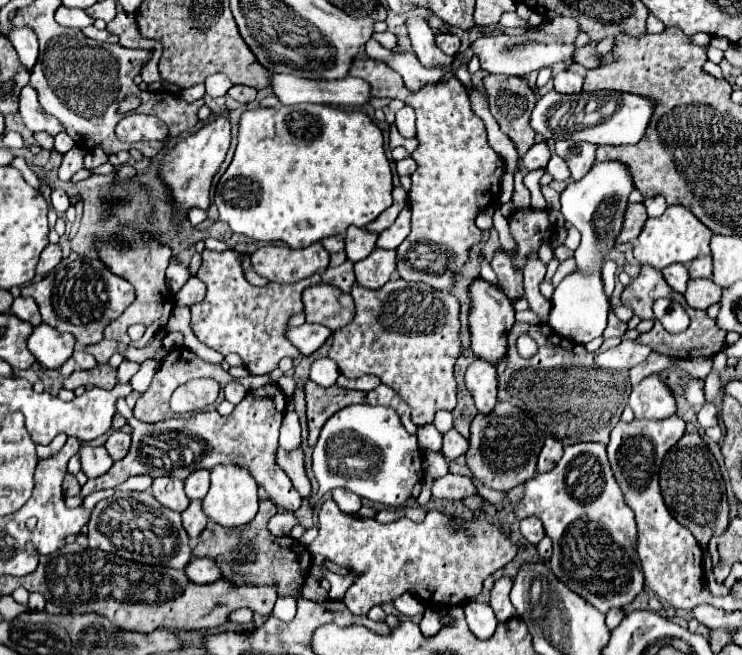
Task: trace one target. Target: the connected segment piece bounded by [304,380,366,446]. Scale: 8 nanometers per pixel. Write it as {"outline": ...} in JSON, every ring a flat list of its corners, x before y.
{"outline":[[312,380,306,382,304,392,306,392,306,406,308,406,306,412,308,412,308,444,310,446,316,444,324,422,332,414,336,414,338,410,350,404,360,404,366,398,366,392,362,390,342,390,338,386,322,388]]}

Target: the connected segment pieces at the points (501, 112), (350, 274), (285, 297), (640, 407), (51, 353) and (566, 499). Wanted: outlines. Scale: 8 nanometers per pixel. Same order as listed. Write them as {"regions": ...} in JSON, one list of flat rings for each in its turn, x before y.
{"regions":[[[488,74,484,78,484,88,486,88,486,96,488,96,488,102,490,102,492,116,498,120,502,132,516,142,518,154,524,156,526,150,534,144,534,136,536,136,536,132,530,128,530,112,536,104,536,96,534,96,532,88,528,86,528,80,520,78,520,76,494,76,494,74]],[[346,260,342,266,336,266,336,268,328,268,324,274,322,274,322,282,326,284,332,284,336,288,340,288,342,292,350,292,352,284,354,284,354,270,352,270,352,262]],[[204,250,202,252,202,266,196,272,196,276,206,284,206,296,202,302,196,302,190,306,192,310,192,330,198,336,198,340,206,346,210,346,212,350,220,352,220,354,232,354,236,352,242,360,244,366,252,372,252,374,266,374,270,370,274,370,278,366,278,362,284,356,290,358,298,358,300,352,290,344,290,340,286,340,286,332,288,332,288,320,302,312,302,292,310,286,320,284,320,274,314,274,310,278,304,278,296,284,276,284,270,282,266,286,254,286,246,280,244,270,242,270,242,256,246,256,244,252,238,250,224,250,224,252,214,252,214,250]],[[652,374,632,388,630,408,634,410,636,418,664,420,676,412,676,402,658,374]],[[44,322,28,338,28,350,44,368,60,368,72,356,74,344,74,336,60,334]],[[578,442,564,448,562,460,546,474,534,474,526,484,524,498,514,506,516,516,522,520,526,516,536,516,542,520,546,536,554,542,554,552,550,558,550,570,586,602,596,606,600,612,612,606,626,606,644,586,642,568,636,554,636,522,634,512,626,506,622,492,614,480,606,458,606,446,598,442]]]}

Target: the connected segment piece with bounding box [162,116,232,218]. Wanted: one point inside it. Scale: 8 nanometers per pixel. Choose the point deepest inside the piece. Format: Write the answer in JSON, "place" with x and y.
{"place":[188,170]}

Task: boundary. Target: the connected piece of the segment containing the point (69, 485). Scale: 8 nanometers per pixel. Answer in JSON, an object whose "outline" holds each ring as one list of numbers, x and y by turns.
{"outline":[[68,472,68,474,64,476,62,490,64,490,64,496,78,496,78,492,80,492,80,484,78,484,78,480,76,480,74,474]]}

